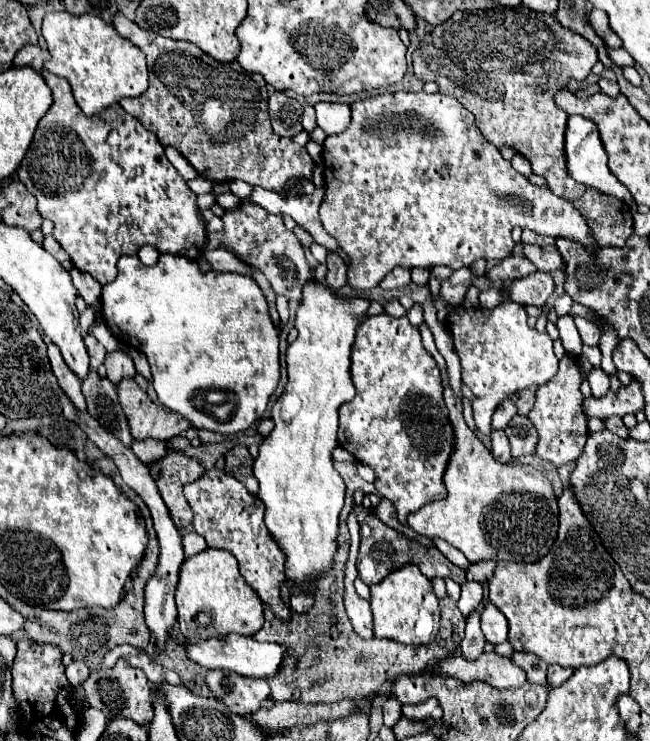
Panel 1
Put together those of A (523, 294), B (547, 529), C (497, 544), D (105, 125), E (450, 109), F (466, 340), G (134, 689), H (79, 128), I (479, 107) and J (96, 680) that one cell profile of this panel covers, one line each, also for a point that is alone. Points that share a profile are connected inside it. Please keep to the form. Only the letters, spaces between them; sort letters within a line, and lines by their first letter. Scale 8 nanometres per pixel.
A
B C
D H
E
F
G J
I

